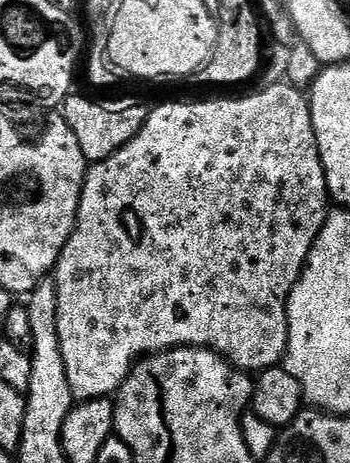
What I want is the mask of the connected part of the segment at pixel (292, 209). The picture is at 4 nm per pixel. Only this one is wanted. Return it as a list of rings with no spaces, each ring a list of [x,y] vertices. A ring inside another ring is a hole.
[[[288,82],[281,83],[263,92],[254,92],[243,100],[198,100],[195,104],[151,107],[136,138],[106,160],[89,165],[80,194],[76,226],[52,273],[56,286],[56,330],[60,334],[60,354],[64,354],[64,374],[68,376],[68,386],[75,401],[113,397],[139,358],[168,352],[171,348],[211,348],[216,355],[223,356],[229,364],[247,374],[279,367],[285,361],[288,346],[286,303],[326,221],[328,193],[307,93]]]

